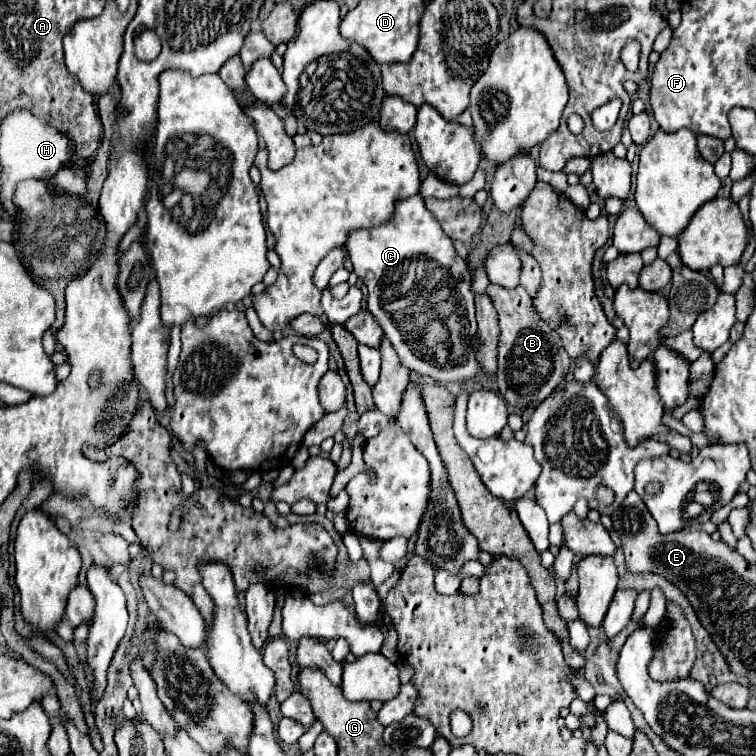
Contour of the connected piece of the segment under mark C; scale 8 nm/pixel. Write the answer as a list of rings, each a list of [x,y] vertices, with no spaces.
[[[420,195],[396,199],[396,209],[386,223],[370,229],[350,231],[344,249],[354,263],[356,275],[368,289],[368,311],[380,323],[404,365],[440,383],[466,383],[480,373],[480,365],[476,361],[476,347],[480,343],[476,343],[474,295],[470,291],[472,275],[466,261],[458,257],[454,243],[448,239],[448,235],[444,235],[440,223],[426,209]]]

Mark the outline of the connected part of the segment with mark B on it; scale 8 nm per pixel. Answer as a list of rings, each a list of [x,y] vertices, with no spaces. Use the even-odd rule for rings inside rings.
[[[488,285],[486,295],[494,303],[500,319],[496,373],[500,393],[512,407],[536,407],[564,381],[570,369],[570,359],[560,343],[560,335],[536,313],[532,297],[524,287],[504,289],[500,285]]]

